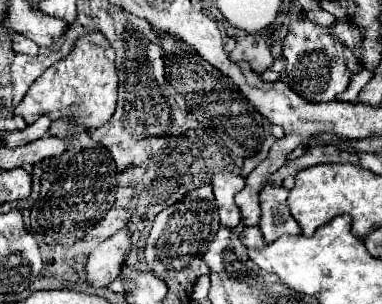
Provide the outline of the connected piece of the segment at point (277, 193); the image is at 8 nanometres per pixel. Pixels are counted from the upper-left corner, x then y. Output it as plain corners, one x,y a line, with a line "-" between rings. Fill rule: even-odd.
268,181
260,191
260,229
264,233
266,243
272,243
282,235
300,235
300,227
288,211
286,197
288,189
272,181

